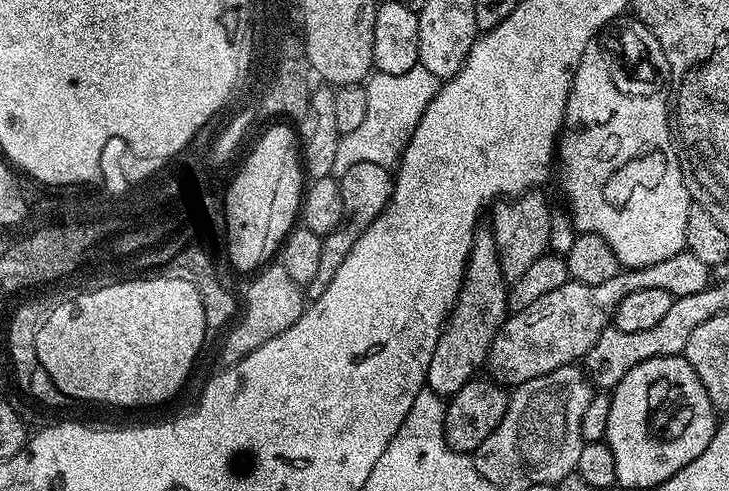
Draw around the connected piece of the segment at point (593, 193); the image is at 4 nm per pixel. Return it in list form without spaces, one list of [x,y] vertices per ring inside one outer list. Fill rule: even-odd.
[[[599,43],[586,46],[574,74],[564,126],[560,129],[558,180],[560,176],[560,188],[568,199],[567,211],[577,233],[593,232],[606,238],[625,269],[645,268],[685,251],[690,197],[670,127],[669,97],[660,90],[647,94],[639,90],[627,92],[619,83],[623,84]]]

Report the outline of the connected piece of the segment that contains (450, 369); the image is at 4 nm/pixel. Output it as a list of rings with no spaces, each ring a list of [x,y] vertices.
[[[477,231],[456,304],[444,322],[438,346],[434,346],[434,358],[430,358],[430,370],[426,381],[428,389],[439,396],[451,398],[479,373],[476,371],[480,367],[485,367],[490,346],[510,315],[509,287],[509,281],[504,279],[502,266],[498,262],[498,250],[491,231]]]

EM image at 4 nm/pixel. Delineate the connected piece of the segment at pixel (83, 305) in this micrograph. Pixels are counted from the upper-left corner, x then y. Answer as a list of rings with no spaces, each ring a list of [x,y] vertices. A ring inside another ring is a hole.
[[[161,274],[151,278],[141,278],[138,282],[122,282],[117,288],[94,290],[93,296],[74,298],[68,304],[60,307],[60,312],[47,320],[46,326],[38,330],[37,358],[39,367],[46,370],[51,382],[61,397],[73,396],[76,400],[93,400],[96,404],[113,404],[116,408],[144,408],[147,404],[160,404],[168,400],[184,384],[184,379],[192,372],[192,363],[200,352],[200,347],[206,344],[205,336],[200,332],[200,315],[204,313],[204,303],[196,300],[200,292],[192,292],[188,284],[180,284],[180,274]]]

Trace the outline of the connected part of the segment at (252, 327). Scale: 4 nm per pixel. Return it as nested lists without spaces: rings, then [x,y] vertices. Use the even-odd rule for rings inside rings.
[[[278,262],[269,263],[263,270],[257,271],[251,280],[252,285],[249,286],[244,300],[242,296],[244,317],[240,316],[226,332],[228,337],[224,340],[225,365],[238,363],[254,350],[258,350],[262,342],[270,342],[270,338],[278,338],[282,330],[290,330],[290,326],[298,322],[306,307],[306,296],[301,285],[296,284],[294,278],[290,278],[290,274],[286,274],[284,267]]]

